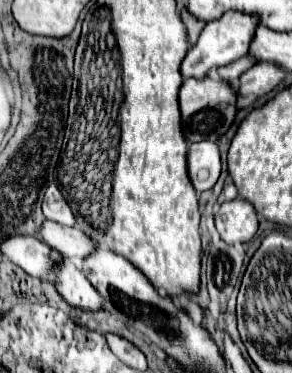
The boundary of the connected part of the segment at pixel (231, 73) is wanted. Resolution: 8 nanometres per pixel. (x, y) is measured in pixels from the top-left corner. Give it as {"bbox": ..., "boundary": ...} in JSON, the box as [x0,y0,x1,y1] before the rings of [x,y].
{"bbox":[217,55,253,85],"boundary":[[[245,55],[245,57],[241,57],[241,59],[237,59],[237,61],[221,67],[221,69],[217,69],[217,75],[219,75],[223,81],[229,81],[231,85],[237,85],[239,75],[241,75],[243,71],[247,71],[249,67],[253,67],[253,57],[247,57],[247,55]]]}

